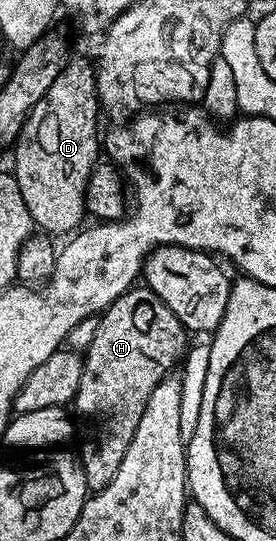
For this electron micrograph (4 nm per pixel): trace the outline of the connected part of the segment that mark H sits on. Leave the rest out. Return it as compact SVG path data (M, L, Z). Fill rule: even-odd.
M145 285L132 286L107 310L98 316L99 324L89 335L87 350L83 355L81 385L73 400L73 408L79 414L77 427L83 430L83 440L77 443L79 464L83 466L88 492L103 491L113 481L141 413L149 401L149 393L165 377L163 367L175 369L187 351L189 332L183 322Z

